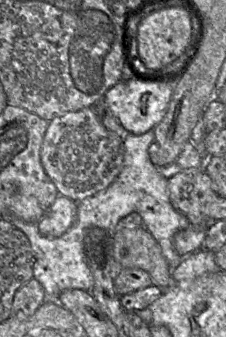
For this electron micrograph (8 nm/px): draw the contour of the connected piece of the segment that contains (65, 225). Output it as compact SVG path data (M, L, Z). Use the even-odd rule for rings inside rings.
M59 195L38 222L42 235L49 238L62 236L76 221L77 202Z

